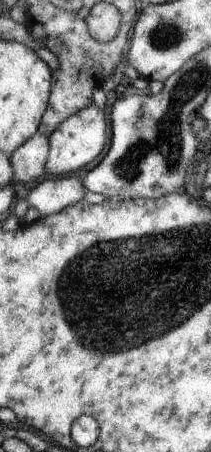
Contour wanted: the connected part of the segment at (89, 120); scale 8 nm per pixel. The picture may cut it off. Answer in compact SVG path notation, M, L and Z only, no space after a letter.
M91 103L86 109L82 109L80 113L76 113L61 123L49 137L50 153L45 165L46 173L55 177L62 173L74 173L90 165L96 157L100 157L110 139L110 121L104 109Z

